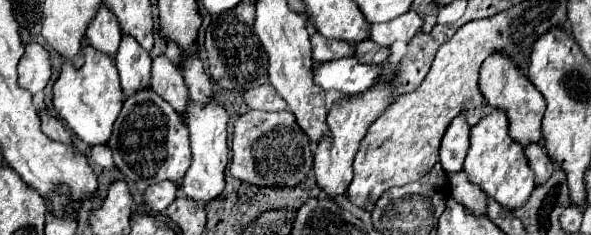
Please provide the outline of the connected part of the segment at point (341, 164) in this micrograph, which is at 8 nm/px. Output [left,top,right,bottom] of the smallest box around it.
[314,61,400,197]

